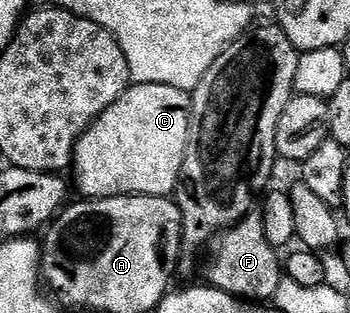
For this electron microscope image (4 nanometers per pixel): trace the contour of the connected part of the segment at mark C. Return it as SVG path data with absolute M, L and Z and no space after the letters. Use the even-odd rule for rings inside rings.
M159 83L130 84L129 88L77 140L71 166L75 189L85 199L103 197L169 197L180 186L183 159L189 146L189 128L193 122L193 99L186 90Z

